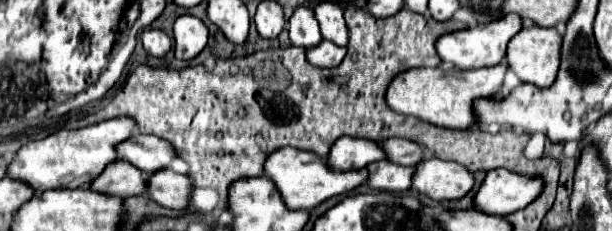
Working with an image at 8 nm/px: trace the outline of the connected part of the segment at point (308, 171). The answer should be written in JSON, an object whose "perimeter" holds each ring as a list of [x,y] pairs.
{"perimeter":[[[283,147],[271,153],[265,161],[267,177],[277,185],[283,195],[283,201],[289,209],[313,209],[327,201],[329,197],[353,191],[355,187],[367,181],[367,169],[351,169],[351,171],[335,171],[327,165],[323,157],[311,151],[301,151],[293,147]]]}

